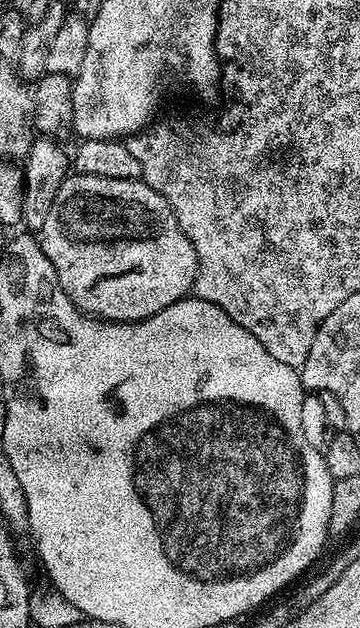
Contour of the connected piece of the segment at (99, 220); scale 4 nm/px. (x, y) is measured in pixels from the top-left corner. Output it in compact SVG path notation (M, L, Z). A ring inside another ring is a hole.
M68 175L67 179L63 181L61 190L57 190L57 198L53 198L53 206L49 206L49 214L45 217L45 226L38 229L37 239L39 245L43 247L45 258L49 258L49 262L57 274L57 282L61 286L61 290L65 290L67 297L79 307L80 312L86 312L88 316L108 322L130 324L132 320L148 320L153 314L165 310L165 306L173 306L173 302L184 299L194 289L195 279L199 273L197 250L193 250L193 242L189 242L189 238L181 230L169 202L143 180Z

